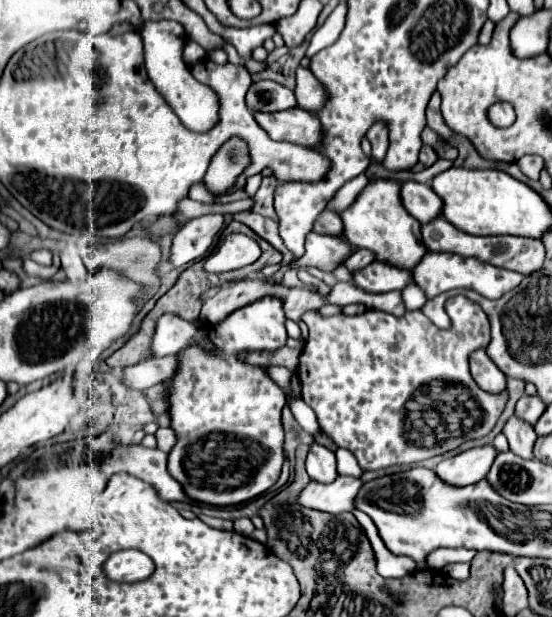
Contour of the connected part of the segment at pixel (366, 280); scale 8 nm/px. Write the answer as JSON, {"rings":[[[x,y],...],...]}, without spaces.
{"rings":[[[371,262],[367,268],[353,272],[353,282],[367,292],[391,292],[403,290],[413,282],[409,270],[399,270],[385,262]]]}

